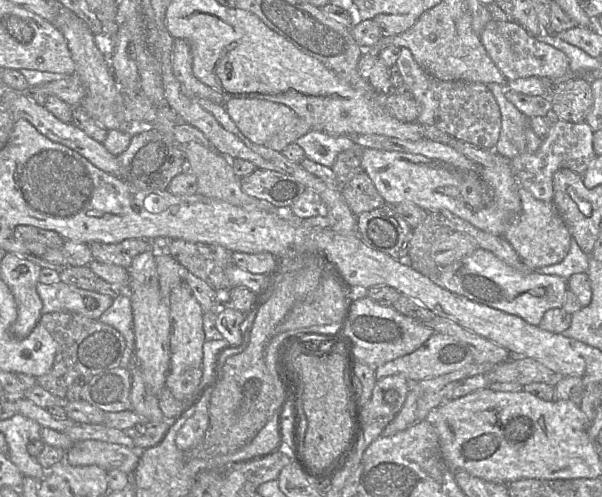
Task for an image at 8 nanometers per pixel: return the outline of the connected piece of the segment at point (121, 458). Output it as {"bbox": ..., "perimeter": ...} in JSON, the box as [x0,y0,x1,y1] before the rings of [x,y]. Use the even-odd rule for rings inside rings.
{"bbox":[65,440,139,475],"perimeter":[[[81,440],[66,451],[65,460],[72,466],[96,465],[107,472],[117,469],[130,475],[137,466],[139,451],[116,443]]]}

